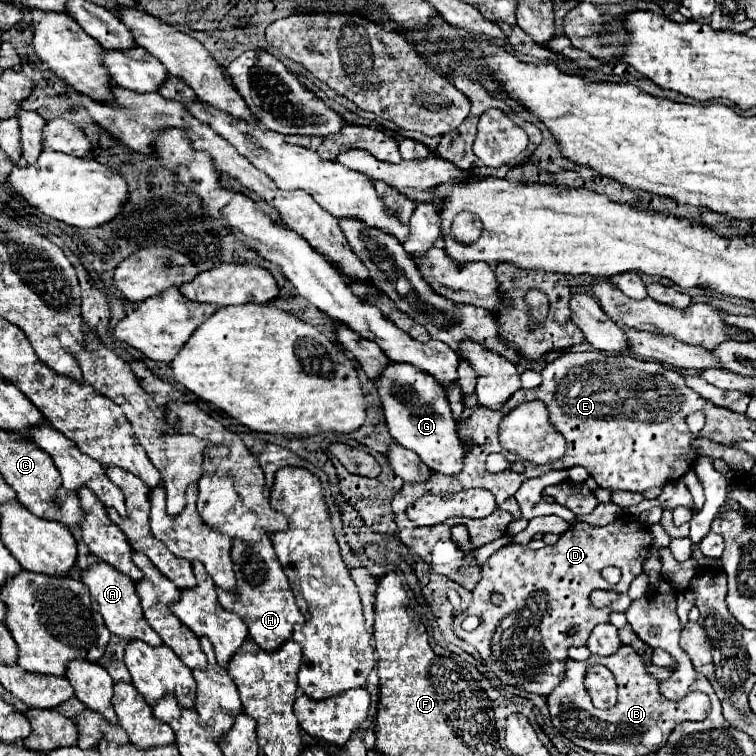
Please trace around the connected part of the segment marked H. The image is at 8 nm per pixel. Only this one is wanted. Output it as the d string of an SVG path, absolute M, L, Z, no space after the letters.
M260 532L260 538L252 544L236 540L232 544L232 562L236 572L236 590L226 592L218 590L218 602L224 610L240 614L244 624L250 630L250 638L266 652L278 650L292 636L294 624L302 624L304 616L300 614L294 594L290 592L288 578L276 558L274 546L266 532Z

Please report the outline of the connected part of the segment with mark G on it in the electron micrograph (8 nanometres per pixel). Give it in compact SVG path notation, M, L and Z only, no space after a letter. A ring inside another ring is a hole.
M388 364L380 380L374 382L378 398L382 402L382 412L390 436L404 448L414 450L420 460L430 468L442 474L456 474L462 468L464 448L456 434L456 420L452 418L450 404L444 388L432 380L426 372L412 368L412 364Z

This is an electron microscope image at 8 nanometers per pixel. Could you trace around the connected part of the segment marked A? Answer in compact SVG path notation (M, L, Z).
M100 562L100 564L94 564L94 566L90 566L88 570L82 572L82 582L90 590L92 606L102 614L106 628L114 636L118 636L118 638L122 638L126 642L130 642L130 640L142 640L142 642L146 642L150 646L160 646L162 644L162 638L158 636L158 632L154 628L150 628L150 624L146 622L146 618L142 616L140 600L138 600L134 582L130 578L126 578L120 572L116 572L110 564Z

